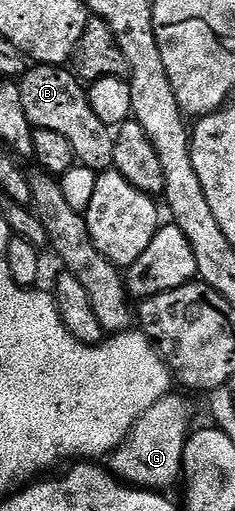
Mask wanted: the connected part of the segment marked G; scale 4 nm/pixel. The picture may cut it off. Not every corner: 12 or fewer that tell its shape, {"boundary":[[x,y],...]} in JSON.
{"boundary":[[166,395],[107,461],[134,488],[169,491],[193,413]]}

